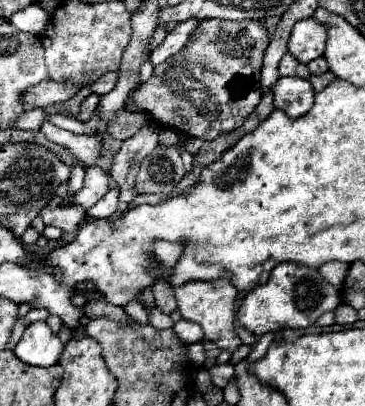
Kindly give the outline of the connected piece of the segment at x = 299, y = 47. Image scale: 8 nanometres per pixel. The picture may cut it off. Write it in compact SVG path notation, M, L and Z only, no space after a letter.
M314 17L302 19L294 25L292 37L288 43L288 51L302 63L310 63L312 59L320 57L326 47L328 27Z

